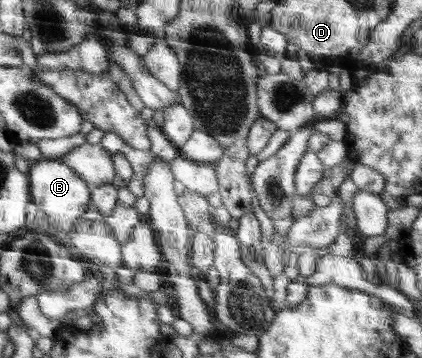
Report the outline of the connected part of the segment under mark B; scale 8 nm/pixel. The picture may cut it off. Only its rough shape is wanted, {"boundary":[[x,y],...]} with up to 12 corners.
{"boundary":[[59,159],[26,168],[33,203],[59,230],[77,227],[88,183]]}

